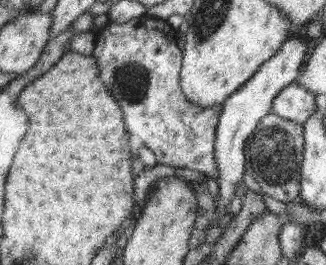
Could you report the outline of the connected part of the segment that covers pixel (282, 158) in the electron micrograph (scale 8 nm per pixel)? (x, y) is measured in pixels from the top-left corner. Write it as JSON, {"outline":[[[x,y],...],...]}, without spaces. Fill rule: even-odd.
{"outline":[[[268,113],[245,141],[246,171],[251,173],[263,192],[285,204],[299,198],[300,167],[304,154],[304,124]]]}

